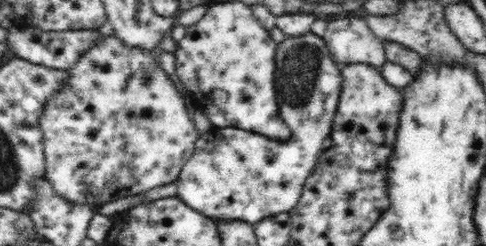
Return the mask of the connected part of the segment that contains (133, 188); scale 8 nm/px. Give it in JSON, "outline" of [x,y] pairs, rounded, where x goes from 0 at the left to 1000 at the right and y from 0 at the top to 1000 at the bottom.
{"outline":[[[222,106],[208,118],[208,126],[222,134],[222,142],[212,142],[198,187],[189,187],[177,220],[165,228],[165,244],[148,276],[132,285],[136,293],[156,293],[156,341],[148,341],[148,374],[132,374],[132,390],[123,390],[123,407],[115,407],[115,423],[107,423],[107,439],[99,439],[99,472],[91,472],[88,520],[88,537],[99,537],[99,585],[91,585],[93,724],[101,732],[101,748],[109,760],[109,780],[123,797],[126,809],[138,813],[140,825],[181,829],[193,850],[245,801],[292,789],[311,764],[362,736],[374,679],[391,650],[412,553],[407,528],[399,516],[399,496],[387,472],[389,431],[381,423],[377,386],[366,374],[348,305],[327,268],[321,228],[290,203],[290,195],[257,191],[230,138]]]}

